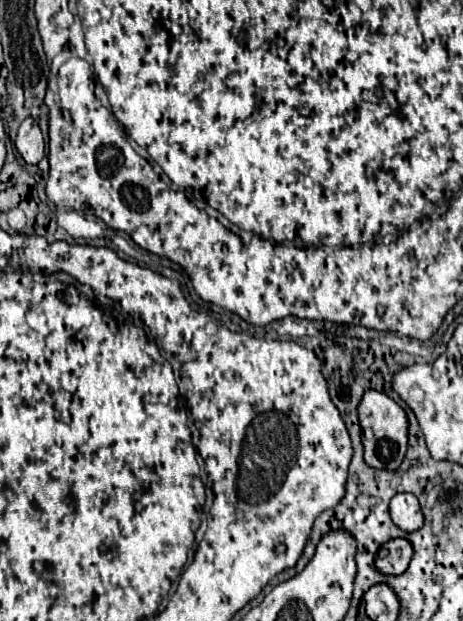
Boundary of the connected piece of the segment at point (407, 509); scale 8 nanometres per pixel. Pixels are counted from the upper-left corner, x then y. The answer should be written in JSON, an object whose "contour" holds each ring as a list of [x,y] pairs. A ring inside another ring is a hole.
{"contour":[[[397,493],[391,499],[391,519],[403,531],[417,531],[423,527],[423,513],[413,493]]]}

